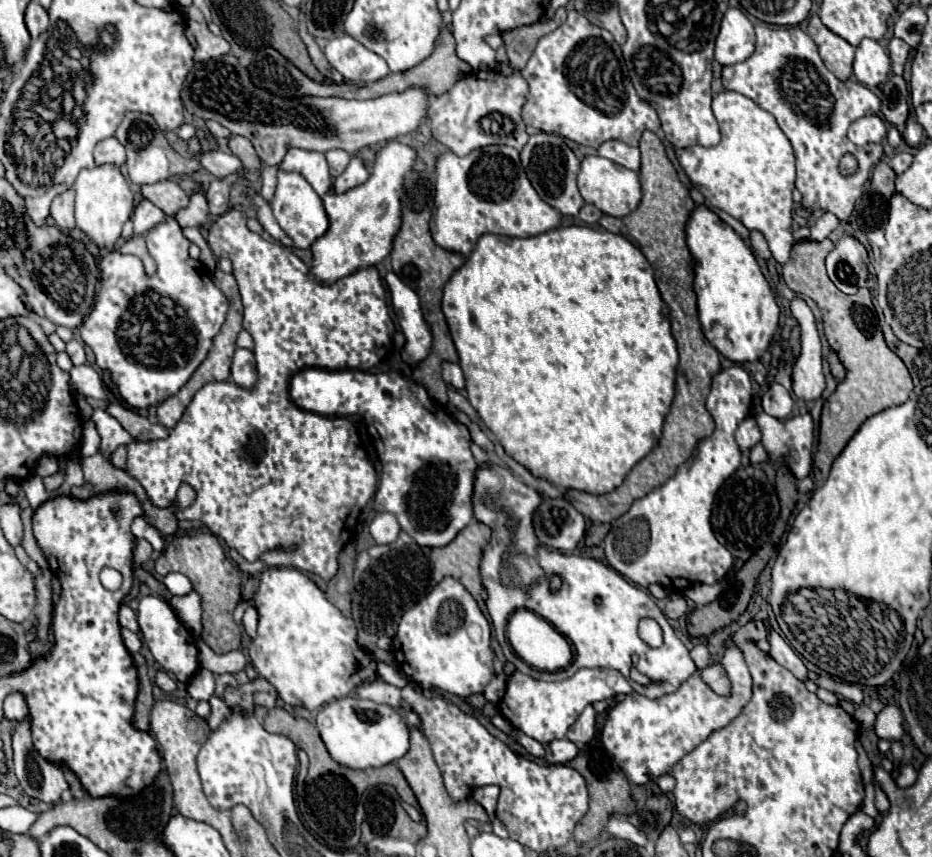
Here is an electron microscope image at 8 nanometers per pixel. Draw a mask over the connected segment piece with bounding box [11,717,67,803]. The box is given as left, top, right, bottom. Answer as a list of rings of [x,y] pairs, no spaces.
[[[29,717],[19,721],[11,731],[13,741],[13,767],[23,791],[45,803],[59,803],[61,793],[67,789],[67,781],[59,765],[39,757],[39,751],[31,741]]]

